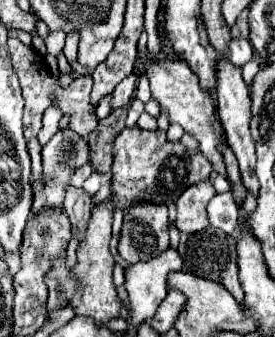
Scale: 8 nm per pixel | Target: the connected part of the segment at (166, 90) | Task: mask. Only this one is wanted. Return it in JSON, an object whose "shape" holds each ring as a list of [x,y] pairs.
{"shape":[[[148,61],[146,75],[150,79],[152,97],[158,99],[162,109],[168,109],[170,123],[178,123],[184,127],[186,133],[196,135],[196,139],[200,141],[202,153],[212,161],[214,171],[224,177],[226,167],[222,163],[222,153],[218,147],[226,143],[226,135],[224,135],[222,123],[218,121],[218,107],[216,107],[214,95],[200,87],[198,77],[194,77],[194,71],[186,65],[186,61]]]}

